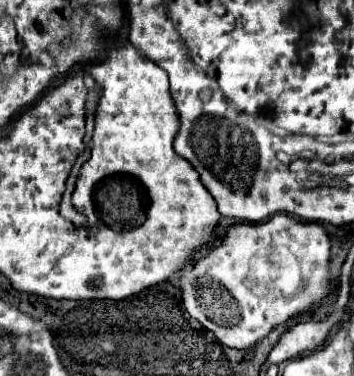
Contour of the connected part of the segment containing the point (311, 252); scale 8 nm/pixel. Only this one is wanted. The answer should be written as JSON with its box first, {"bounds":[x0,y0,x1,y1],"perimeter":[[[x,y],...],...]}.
{"bounds":[180,213,330,349],"perimeter":[[[278,213],[264,223],[236,223],[206,255],[184,269],[180,291],[186,311],[212,331],[218,343],[232,349],[248,349],[268,337],[272,329],[284,325],[290,317],[306,313],[312,305],[322,305],[330,293],[330,237],[322,223],[300,221],[292,215]]]}

